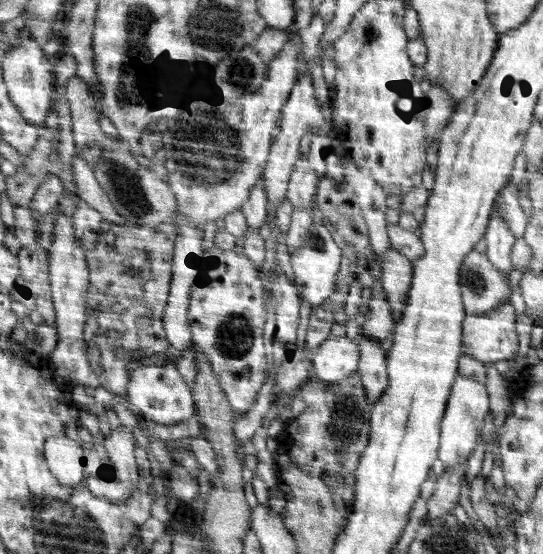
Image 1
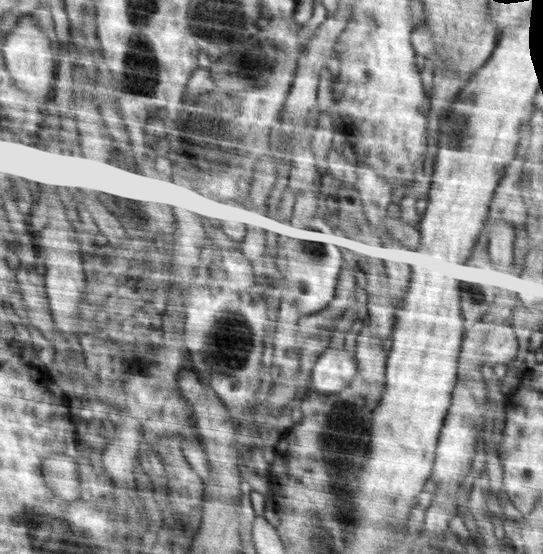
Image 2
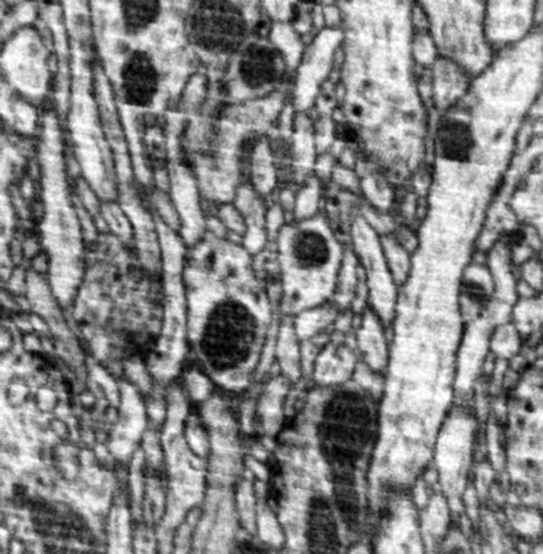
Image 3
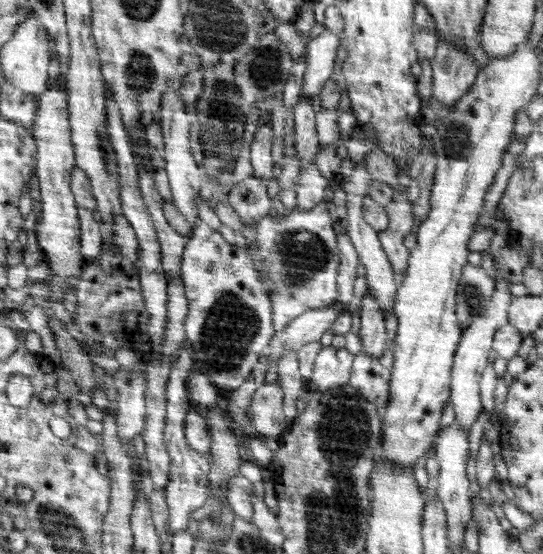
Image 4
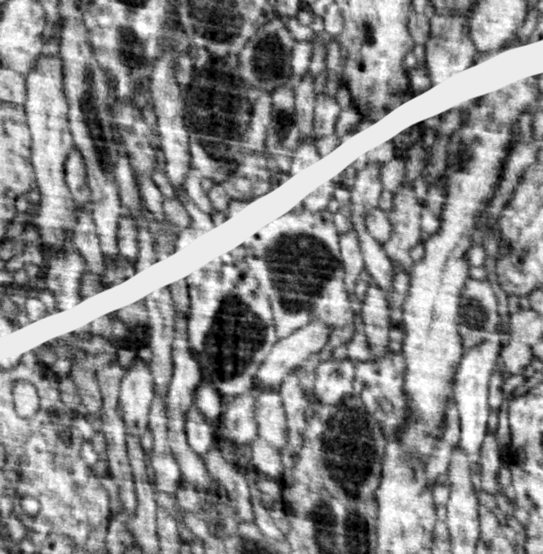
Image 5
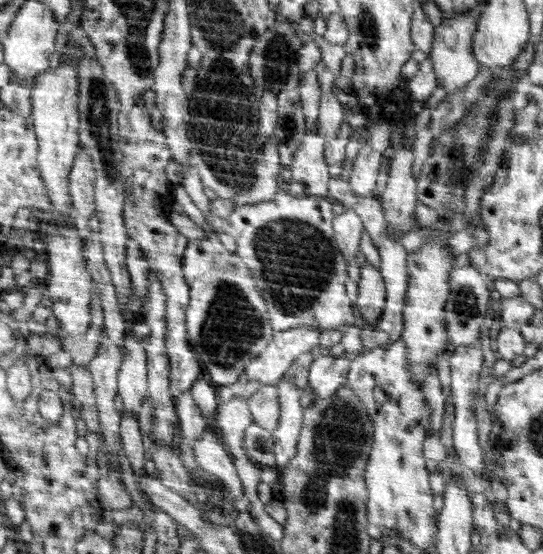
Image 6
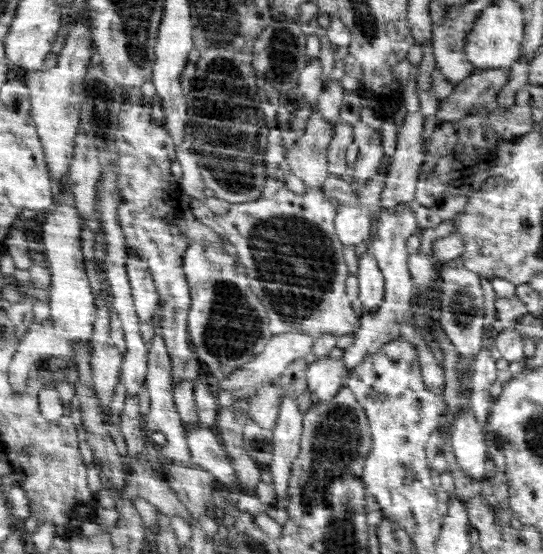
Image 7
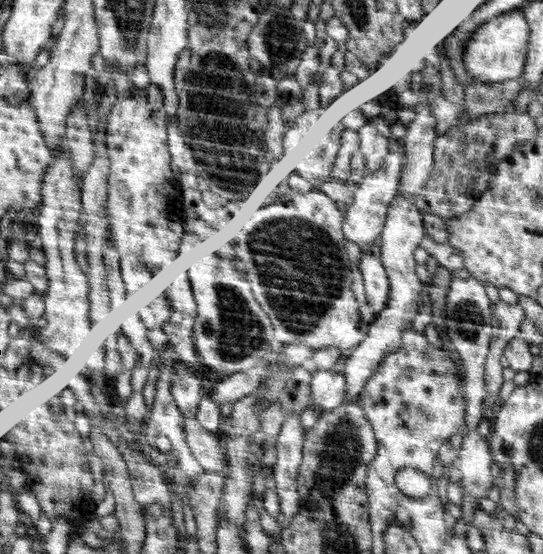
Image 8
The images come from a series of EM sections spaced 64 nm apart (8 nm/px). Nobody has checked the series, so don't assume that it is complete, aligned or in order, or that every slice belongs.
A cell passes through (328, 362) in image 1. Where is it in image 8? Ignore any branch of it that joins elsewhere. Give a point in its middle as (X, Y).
(328, 389)

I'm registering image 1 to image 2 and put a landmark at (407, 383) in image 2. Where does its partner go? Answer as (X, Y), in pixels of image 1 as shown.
(408, 376)

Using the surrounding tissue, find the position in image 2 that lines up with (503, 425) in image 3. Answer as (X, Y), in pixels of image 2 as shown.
(502, 433)

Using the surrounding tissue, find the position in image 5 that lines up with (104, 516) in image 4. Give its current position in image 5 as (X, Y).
(109, 525)

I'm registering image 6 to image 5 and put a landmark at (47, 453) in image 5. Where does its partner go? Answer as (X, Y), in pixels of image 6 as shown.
(42, 442)

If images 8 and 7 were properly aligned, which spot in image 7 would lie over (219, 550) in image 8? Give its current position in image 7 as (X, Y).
(217, 547)

